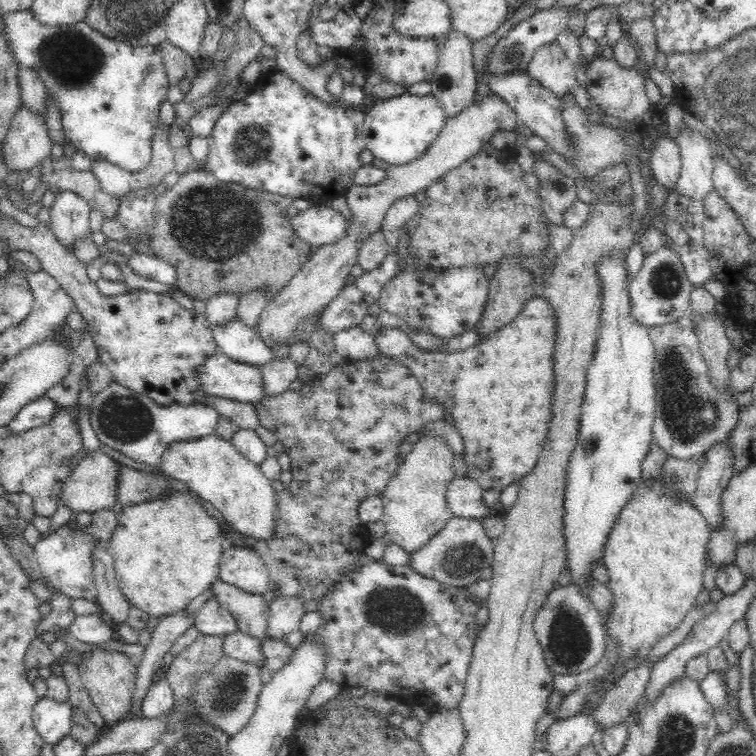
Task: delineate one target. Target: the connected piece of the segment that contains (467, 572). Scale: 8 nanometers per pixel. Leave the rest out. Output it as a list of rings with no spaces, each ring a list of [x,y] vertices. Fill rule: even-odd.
[[[453,516],[442,530],[434,534],[430,542],[421,546],[420,550],[410,553],[408,567],[420,575],[432,577],[434,581],[463,587],[477,581],[485,568],[491,568],[493,543],[486,535],[482,520]]]

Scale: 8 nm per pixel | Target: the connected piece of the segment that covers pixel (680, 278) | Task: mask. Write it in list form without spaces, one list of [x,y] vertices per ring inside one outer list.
[[[665,244],[658,252],[644,255],[642,268],[629,282],[630,316],[648,329],[676,322],[688,314],[693,284],[688,281],[680,255]]]

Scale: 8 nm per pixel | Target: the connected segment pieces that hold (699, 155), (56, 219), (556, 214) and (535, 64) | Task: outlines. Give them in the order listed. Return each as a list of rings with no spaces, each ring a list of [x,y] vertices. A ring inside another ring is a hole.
[[[677,130],[677,145],[681,153],[681,174],[674,190],[703,202],[713,188],[714,152],[701,131]]]
[[[73,190],[55,192],[55,199],[51,204],[50,228],[54,236],[62,245],[72,249],[73,242],[90,235],[89,203]]]
[[[536,159],[532,173],[540,182],[536,189],[547,220],[562,226],[562,217],[565,210],[577,199],[575,180],[570,176],[564,175],[559,168],[553,166],[548,160]]]
[[[555,40],[536,49],[527,71],[559,99],[577,85],[574,64]]]

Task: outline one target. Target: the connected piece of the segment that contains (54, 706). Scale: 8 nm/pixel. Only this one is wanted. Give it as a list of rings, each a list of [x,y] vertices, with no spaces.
[[[45,696],[34,705],[32,720],[42,740],[54,745],[70,735],[72,713],[69,702],[58,702]]]

